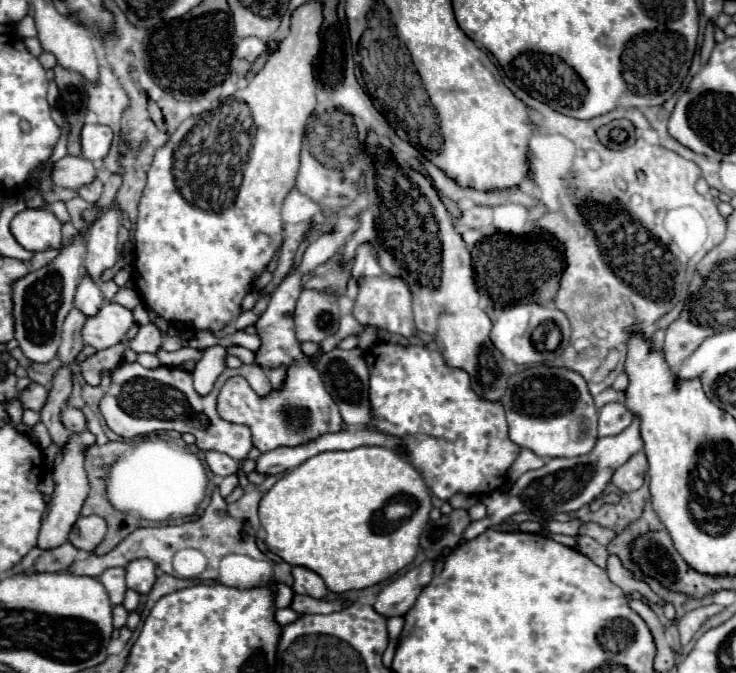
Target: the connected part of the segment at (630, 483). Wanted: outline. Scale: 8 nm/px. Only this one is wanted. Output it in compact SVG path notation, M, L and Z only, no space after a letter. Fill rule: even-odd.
M644 452L634 454L626 464L622 464L614 476L612 482L622 490L622 492L634 492L642 486L644 482L644 472L648 468L648 460L644 456Z

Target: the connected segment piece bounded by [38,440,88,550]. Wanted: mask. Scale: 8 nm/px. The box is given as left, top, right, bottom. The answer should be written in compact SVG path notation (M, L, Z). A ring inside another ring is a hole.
M68 440L66 448L62 450L60 466L52 466L52 470L50 470L56 486L52 492L52 500L46 508L40 534L38 534L38 548L40 550L58 548L60 544L64 544L68 540L68 532L72 530L72 524L80 516L80 508L84 504L84 498L88 496L88 478L86 478L86 470L84 470L84 454L82 452L84 450L74 440Z

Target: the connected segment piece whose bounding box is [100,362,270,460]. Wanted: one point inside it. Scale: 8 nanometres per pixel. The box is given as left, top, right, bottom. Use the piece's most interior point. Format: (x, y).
(138, 401)

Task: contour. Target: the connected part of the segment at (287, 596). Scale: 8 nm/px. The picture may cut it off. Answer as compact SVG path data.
M274 584L274 592L276 592L274 606L276 606L276 608L288 608L294 592L292 592L286 584Z

